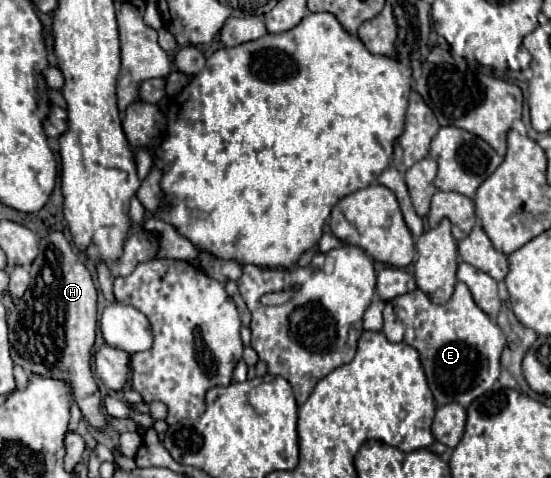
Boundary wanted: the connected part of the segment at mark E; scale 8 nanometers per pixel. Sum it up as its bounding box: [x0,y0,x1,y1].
[383,283,505,407]

